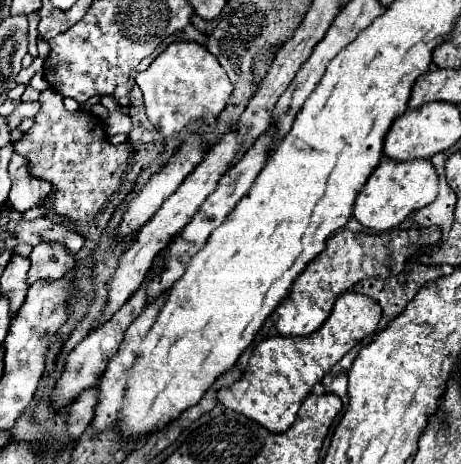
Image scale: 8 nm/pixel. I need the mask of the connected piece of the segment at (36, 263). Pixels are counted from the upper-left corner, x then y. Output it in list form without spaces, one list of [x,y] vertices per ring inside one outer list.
[[[40,243],[30,253],[30,271],[26,283],[32,285],[38,279],[54,281],[64,277],[74,267],[74,255],[70,255],[58,243]]]

